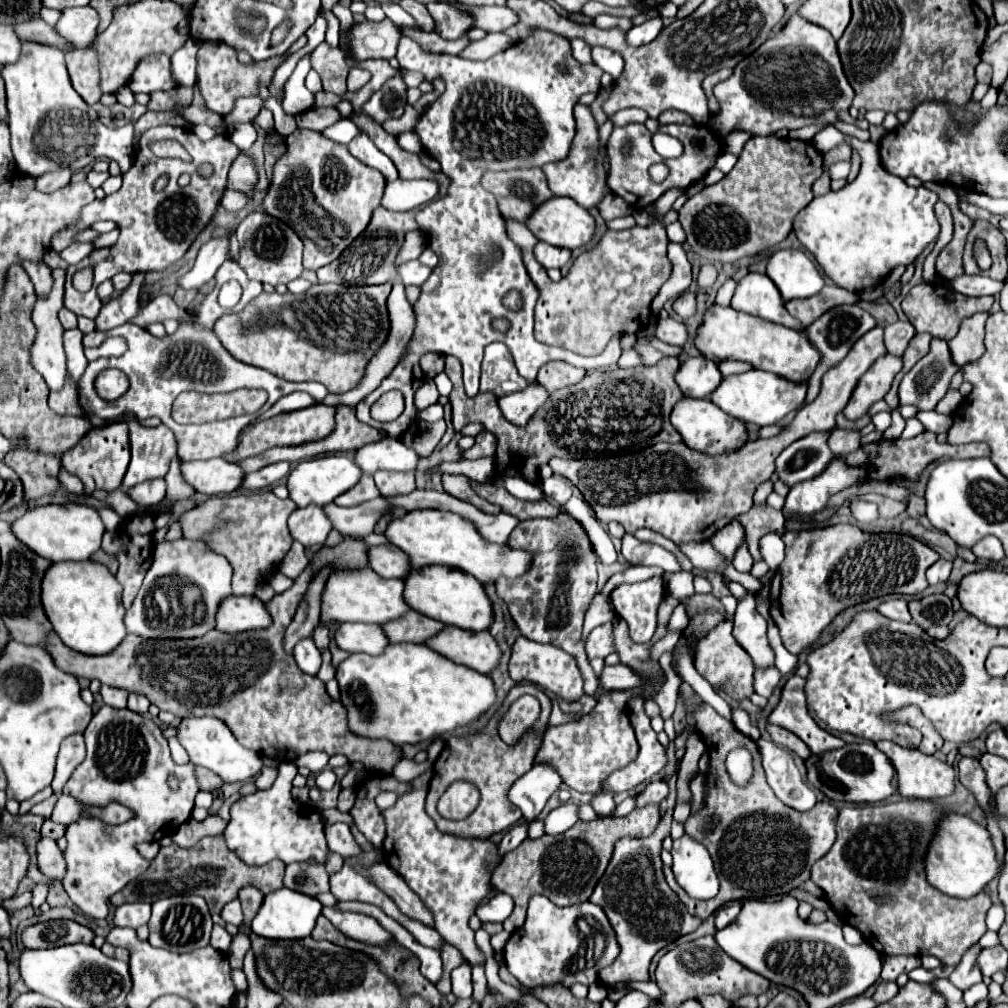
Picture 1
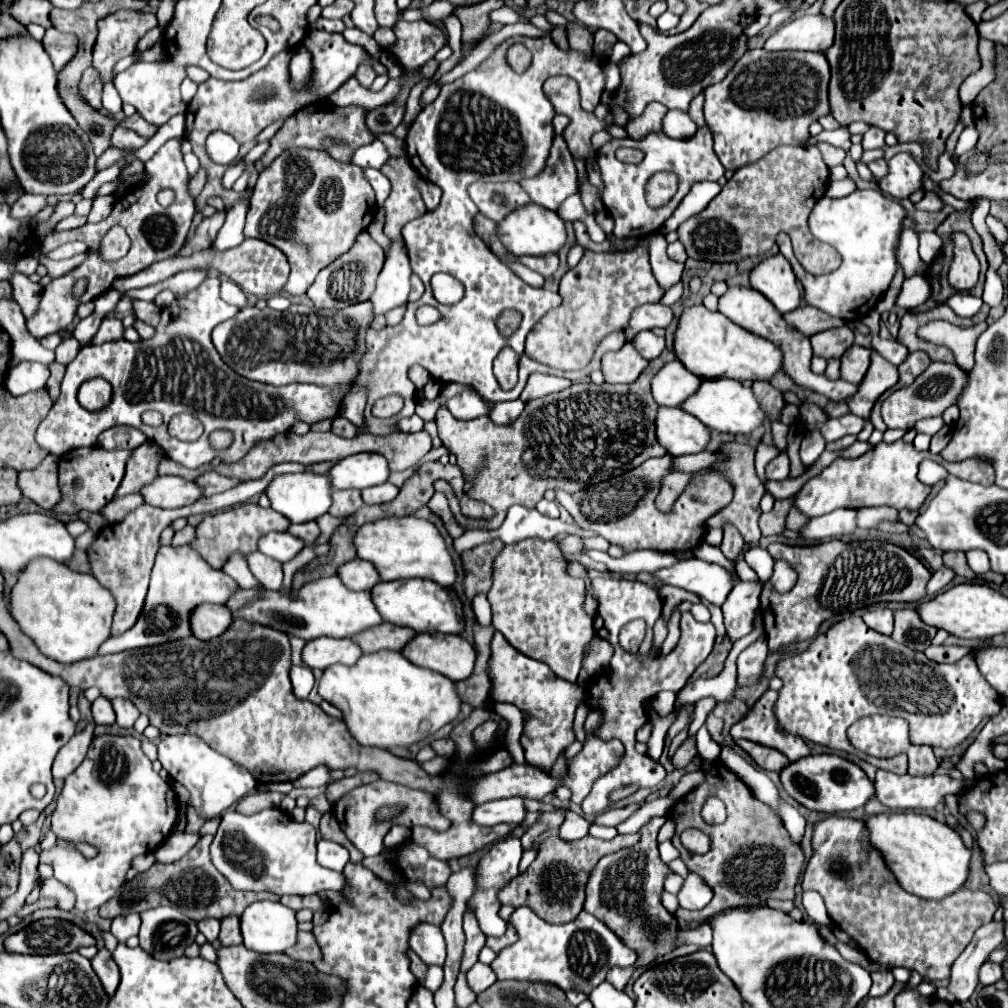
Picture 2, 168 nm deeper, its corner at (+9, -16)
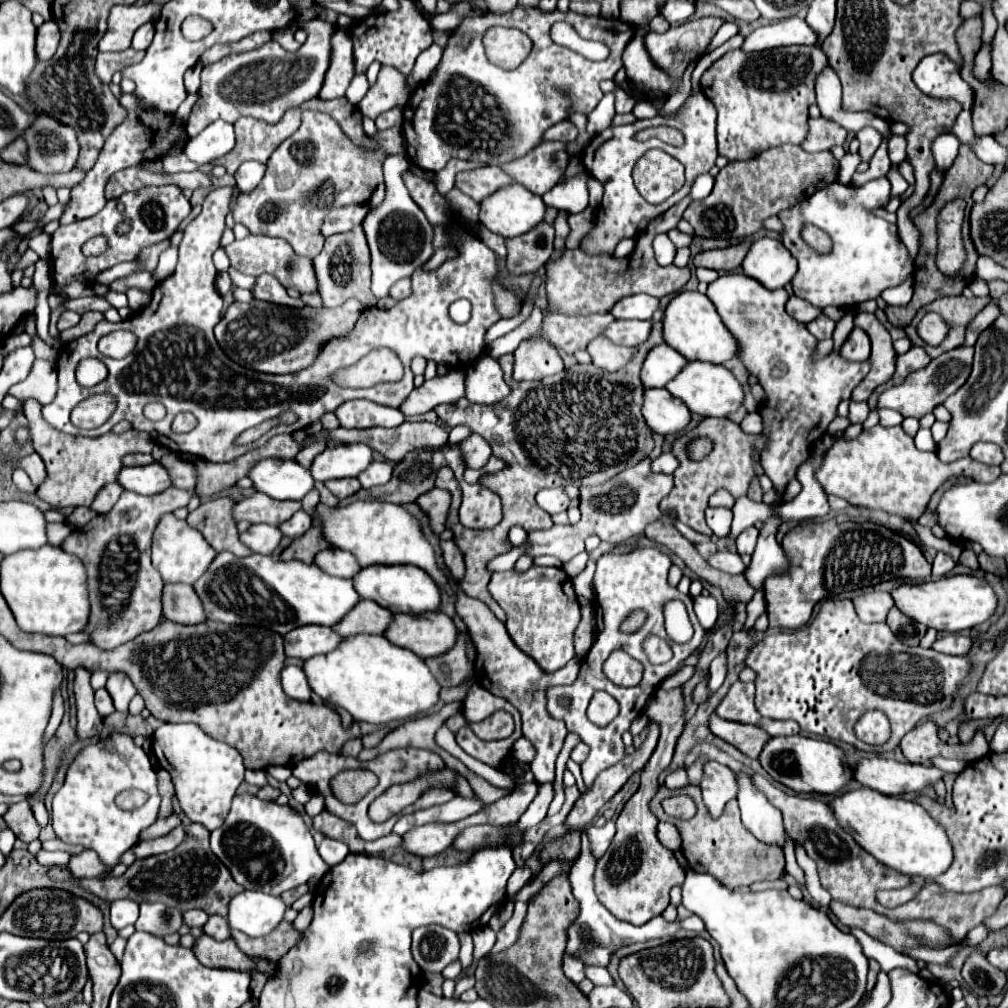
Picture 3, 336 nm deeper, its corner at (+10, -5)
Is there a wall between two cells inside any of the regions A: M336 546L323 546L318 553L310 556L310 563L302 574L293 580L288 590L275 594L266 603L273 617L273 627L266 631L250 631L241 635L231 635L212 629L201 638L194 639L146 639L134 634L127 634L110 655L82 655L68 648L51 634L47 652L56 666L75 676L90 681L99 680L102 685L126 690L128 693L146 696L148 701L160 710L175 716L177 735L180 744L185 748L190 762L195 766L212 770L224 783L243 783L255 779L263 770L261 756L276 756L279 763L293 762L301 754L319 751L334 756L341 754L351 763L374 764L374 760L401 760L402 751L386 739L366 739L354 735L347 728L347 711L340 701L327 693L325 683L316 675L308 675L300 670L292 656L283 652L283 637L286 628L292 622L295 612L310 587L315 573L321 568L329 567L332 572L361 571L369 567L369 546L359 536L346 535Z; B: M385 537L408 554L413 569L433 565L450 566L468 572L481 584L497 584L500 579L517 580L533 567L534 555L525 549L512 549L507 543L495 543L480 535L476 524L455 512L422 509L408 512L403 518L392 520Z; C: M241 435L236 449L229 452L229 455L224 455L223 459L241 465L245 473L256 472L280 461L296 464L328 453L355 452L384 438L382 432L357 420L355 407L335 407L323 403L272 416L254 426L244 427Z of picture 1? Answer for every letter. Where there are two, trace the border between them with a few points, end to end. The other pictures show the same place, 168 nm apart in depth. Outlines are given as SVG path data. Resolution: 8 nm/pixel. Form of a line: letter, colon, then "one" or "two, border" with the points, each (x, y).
A: two, border (178, 720), (188, 716), (214, 715), (227, 726), (241, 743), (253, 749), (260, 757)
B: one
C: two, border (337, 407), (334, 427), (325, 436), (297, 445), (270, 447), (262, 453), (236, 462)

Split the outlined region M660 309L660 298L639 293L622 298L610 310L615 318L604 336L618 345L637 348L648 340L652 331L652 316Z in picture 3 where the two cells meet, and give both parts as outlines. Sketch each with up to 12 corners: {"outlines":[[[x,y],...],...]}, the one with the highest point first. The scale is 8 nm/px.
{"outlines":[[[639,293],[622,298],[610,314],[652,320],[660,298]],[[618,319],[604,336],[637,348],[648,340],[652,320]]]}

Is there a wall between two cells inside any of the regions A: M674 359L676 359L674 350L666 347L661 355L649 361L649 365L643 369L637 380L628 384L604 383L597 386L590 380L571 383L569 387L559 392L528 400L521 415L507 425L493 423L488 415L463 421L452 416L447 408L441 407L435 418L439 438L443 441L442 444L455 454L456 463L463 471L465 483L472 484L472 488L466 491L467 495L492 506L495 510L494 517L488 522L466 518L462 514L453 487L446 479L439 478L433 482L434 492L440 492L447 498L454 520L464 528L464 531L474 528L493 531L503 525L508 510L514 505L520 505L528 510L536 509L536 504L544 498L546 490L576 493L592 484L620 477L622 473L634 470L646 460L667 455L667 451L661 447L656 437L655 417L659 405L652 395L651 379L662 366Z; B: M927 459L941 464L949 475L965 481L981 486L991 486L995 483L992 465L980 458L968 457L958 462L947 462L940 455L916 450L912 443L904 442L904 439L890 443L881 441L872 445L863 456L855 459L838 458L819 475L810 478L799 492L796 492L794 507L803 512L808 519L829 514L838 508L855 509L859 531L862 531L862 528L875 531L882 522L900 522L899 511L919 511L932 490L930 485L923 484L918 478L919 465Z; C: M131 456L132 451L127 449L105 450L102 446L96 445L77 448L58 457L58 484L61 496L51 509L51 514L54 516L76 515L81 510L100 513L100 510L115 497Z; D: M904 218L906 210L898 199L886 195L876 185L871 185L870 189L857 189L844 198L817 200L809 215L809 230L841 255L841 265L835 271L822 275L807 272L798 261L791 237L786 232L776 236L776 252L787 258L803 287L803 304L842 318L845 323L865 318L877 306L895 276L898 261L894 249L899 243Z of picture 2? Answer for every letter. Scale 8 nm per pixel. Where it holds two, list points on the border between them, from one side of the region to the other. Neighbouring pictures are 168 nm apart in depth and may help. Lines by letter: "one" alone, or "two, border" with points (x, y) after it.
A: one
B: two, border (856, 510), (859, 507), (882, 505), (896, 507), (899, 510)
C: one
D: one

